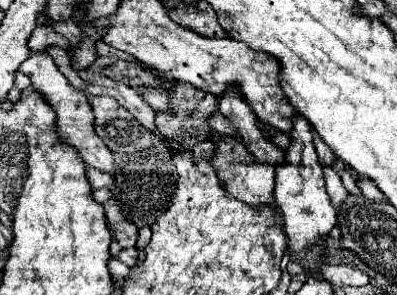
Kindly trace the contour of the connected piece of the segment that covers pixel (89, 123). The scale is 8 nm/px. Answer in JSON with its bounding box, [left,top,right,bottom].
[19,52,117,176]

